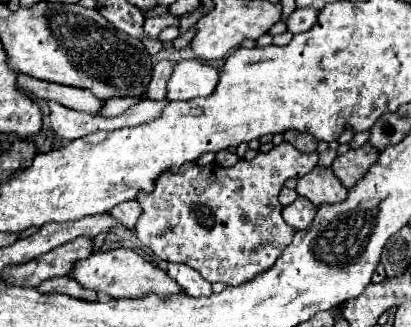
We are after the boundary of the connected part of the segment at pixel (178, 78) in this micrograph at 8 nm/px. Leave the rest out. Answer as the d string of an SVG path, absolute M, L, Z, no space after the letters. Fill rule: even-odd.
M197 59L177 61L167 81L169 101L187 101L195 97L209 97L219 81L219 71Z

